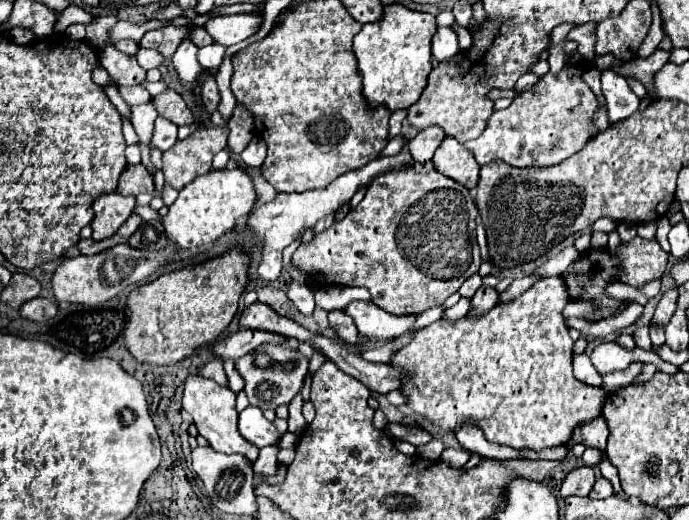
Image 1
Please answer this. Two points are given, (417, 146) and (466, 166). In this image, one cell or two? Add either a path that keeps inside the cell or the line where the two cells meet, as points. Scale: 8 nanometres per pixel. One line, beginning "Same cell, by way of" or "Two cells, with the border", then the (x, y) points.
Two cells, with the border (430, 164), (438, 146), (447, 137)

